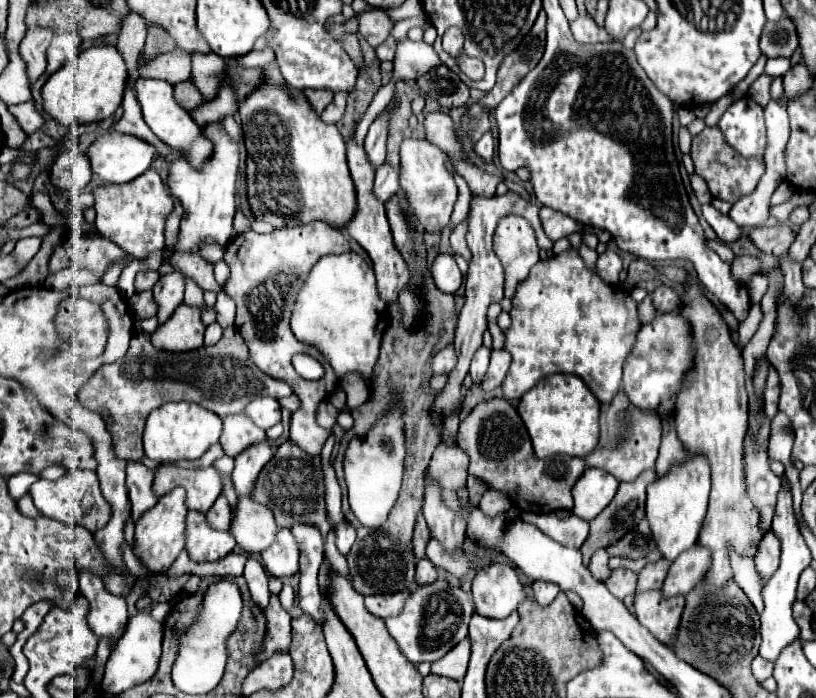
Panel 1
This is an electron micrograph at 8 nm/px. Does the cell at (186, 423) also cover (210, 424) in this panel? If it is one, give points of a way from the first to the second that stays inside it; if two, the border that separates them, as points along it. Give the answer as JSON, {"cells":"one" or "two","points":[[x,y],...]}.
{"cells":"one","points":[[198,427]]}

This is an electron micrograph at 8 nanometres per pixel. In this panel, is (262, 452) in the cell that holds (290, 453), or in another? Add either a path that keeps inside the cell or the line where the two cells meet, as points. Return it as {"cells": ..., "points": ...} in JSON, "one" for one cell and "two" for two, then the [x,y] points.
{"cells":"two","points":[[250,496],[251,491],[253,490],[254,482],[256,482],[257,477],[260,475],[261,469],[272,459],[272,456],[275,454],[275,449]]}

